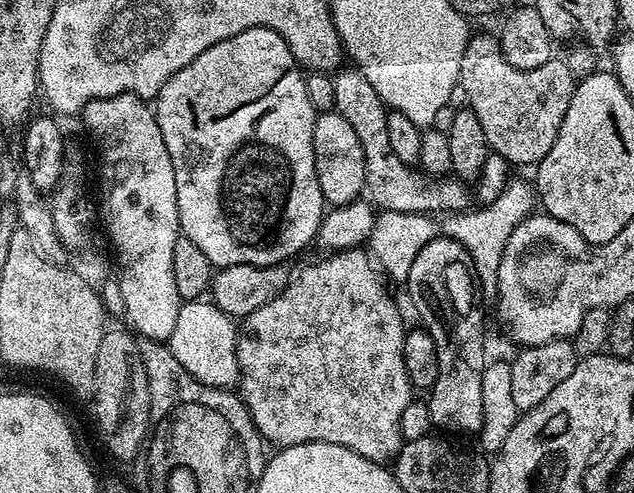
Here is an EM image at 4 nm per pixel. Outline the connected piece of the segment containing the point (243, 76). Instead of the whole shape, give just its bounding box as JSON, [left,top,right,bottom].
[155,26,327,268]

